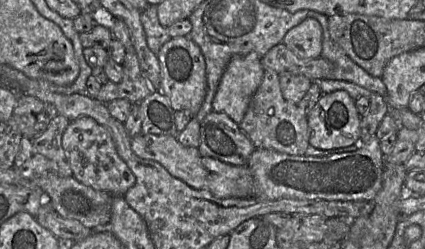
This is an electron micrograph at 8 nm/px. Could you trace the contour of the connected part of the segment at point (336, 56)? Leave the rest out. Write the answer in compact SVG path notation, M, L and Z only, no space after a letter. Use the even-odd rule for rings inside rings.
M328 18L322 27L322 53L321 57L333 64L333 71L326 79L342 80L357 84L372 93L377 93L386 99L387 89L381 78L373 77L357 65L330 37Z

